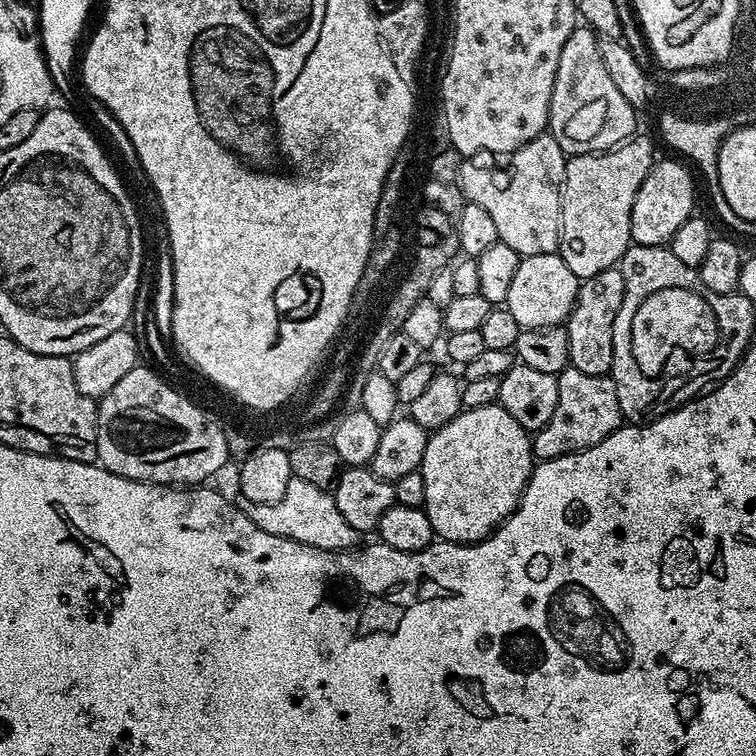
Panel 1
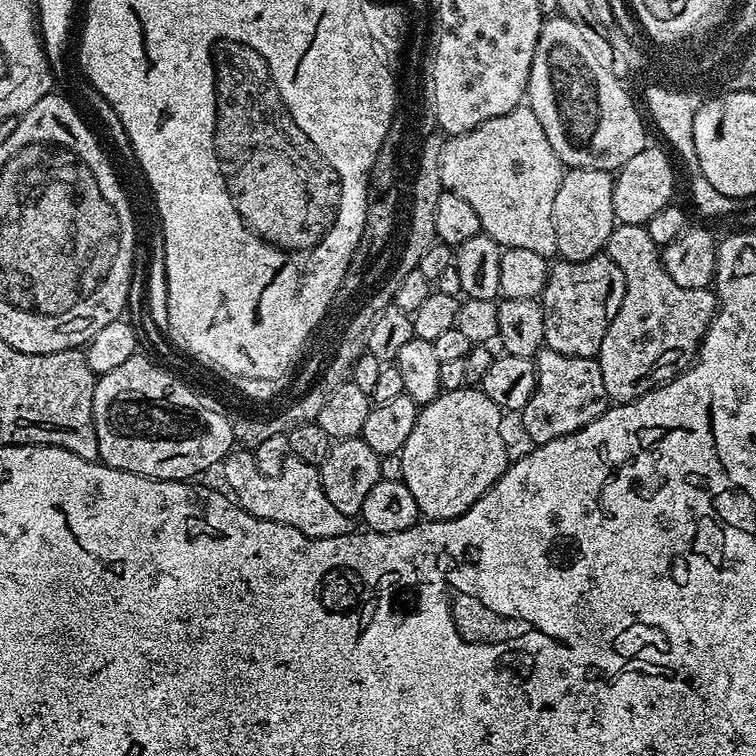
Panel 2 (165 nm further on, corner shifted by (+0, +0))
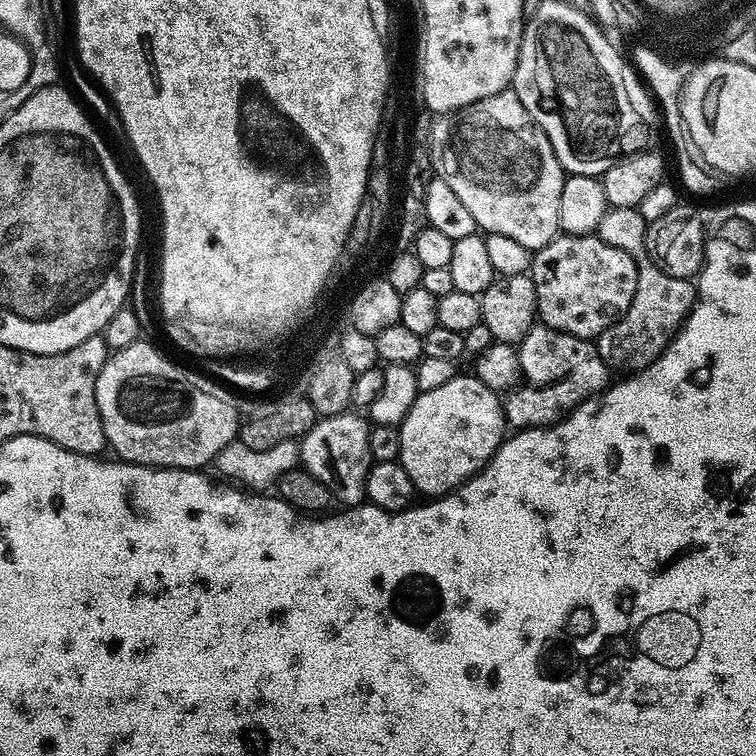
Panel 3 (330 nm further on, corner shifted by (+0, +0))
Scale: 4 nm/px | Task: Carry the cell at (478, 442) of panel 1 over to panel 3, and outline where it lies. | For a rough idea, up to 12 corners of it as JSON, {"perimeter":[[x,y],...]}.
{"perimeter":[[475,374],[421,392],[398,463],[440,498],[506,440],[505,405]]}

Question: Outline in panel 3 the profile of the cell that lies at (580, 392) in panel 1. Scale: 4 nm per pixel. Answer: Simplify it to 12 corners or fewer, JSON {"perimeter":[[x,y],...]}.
{"perimeter":[[541,324],[523,337],[523,382],[504,402],[518,430],[599,395],[591,341]]}

